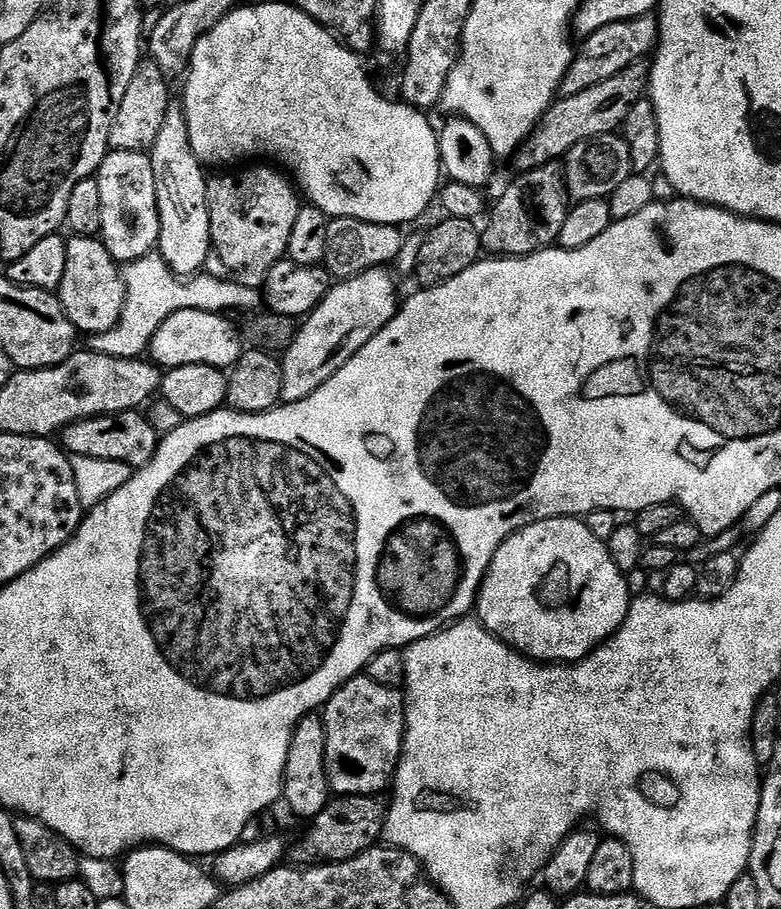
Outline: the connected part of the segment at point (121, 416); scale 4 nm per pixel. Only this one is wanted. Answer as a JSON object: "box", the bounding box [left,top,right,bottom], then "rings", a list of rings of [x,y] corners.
{"box":[58,410,161,470],"rings":[[[140,410],[118,412],[115,416],[91,416],[88,420],[68,425],[58,436],[64,451],[72,456],[89,456],[95,460],[129,464],[134,470],[148,465],[154,458],[161,439],[161,433],[150,426],[147,415]]]}

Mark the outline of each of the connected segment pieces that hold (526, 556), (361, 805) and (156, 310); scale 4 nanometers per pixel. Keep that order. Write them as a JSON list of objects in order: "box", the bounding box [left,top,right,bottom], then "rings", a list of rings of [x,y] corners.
[{"box":[474,516,630,664],"rings":[[[559,516],[553,520],[539,520],[530,526],[526,526],[521,532],[515,532],[514,535],[506,537],[502,542],[502,546],[498,546],[498,550],[486,570],[484,581],[480,584],[480,592],[476,595],[474,612],[487,632],[497,636],[504,644],[510,645],[514,651],[521,652],[529,660],[574,664],[576,661],[584,660],[588,657],[594,649],[600,647],[605,640],[609,640],[622,626],[630,603],[628,580],[629,577],[625,573],[620,572],[618,566],[614,566],[614,558],[610,558],[610,550],[607,543],[594,538],[594,534],[590,534],[590,530],[584,524],[583,519]]]},{"box":[290,795,389,866],"rings":[[[383,795],[379,796],[342,796],[328,801],[328,807],[323,808],[311,821],[312,829],[297,842],[291,845],[290,860],[296,866],[315,866],[318,864],[337,864],[350,858],[358,858],[367,848],[375,848],[381,843],[388,817],[389,801]]]},{"box":[90,254,262,360],"rings":[[[149,254],[132,261],[123,269],[126,286],[126,302],[122,318],[114,330],[93,336],[90,340],[91,351],[106,354],[114,358],[134,360],[143,357],[149,351],[154,334],[170,314],[178,310],[202,310],[232,314],[235,308],[256,308],[262,304],[262,292],[259,288],[247,288],[237,284],[231,278],[219,280],[207,274],[197,274],[191,278],[175,276],[167,262],[159,254]]]}]

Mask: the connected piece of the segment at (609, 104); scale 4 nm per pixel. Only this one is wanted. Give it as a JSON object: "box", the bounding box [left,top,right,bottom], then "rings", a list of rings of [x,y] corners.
{"box":[516,59,650,173],"rings":[[[647,59],[636,61],[626,66],[614,78],[606,78],[606,82],[598,82],[598,86],[590,86],[590,90],[582,90],[582,94],[560,96],[549,108],[543,120],[536,125],[527,140],[516,149],[517,173],[529,172],[538,166],[555,164],[563,161],[578,142],[586,142],[586,138],[598,138],[619,133],[626,122],[626,114],[634,110],[634,102],[645,99],[650,88],[650,64]]]}

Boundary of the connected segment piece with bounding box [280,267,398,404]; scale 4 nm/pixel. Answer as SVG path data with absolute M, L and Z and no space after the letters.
M387 267L375 268L349 280L333 283L324 301L299 325L295 340L282 356L284 365L282 386L284 389L280 398L283 403L293 404L314 394L314 390L318 390L318 386L322 386L322 382L329 380L347 360L354 358L354 354L358 354L358 350L362 350L362 346L366 346L366 342L370 342L370 338L374 338L374 334L378 334L378 330L382 330L396 317L398 307L396 280L388 271Z

